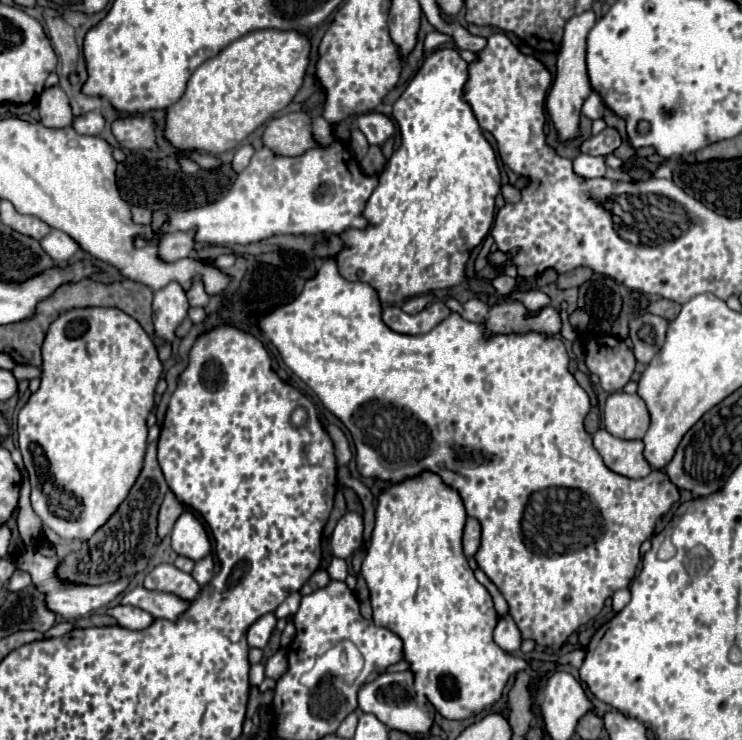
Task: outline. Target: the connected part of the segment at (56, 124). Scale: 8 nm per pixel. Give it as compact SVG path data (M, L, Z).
M60 86L44 90L42 96L38 98L38 108L42 124L48 128L66 128L74 122L68 96L62 92Z

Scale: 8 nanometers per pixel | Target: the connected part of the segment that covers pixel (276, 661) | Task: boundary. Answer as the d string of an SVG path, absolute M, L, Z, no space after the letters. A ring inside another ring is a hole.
M278 650L278 652L266 662L266 676L272 678L272 680L278 680L286 670L288 670L286 652L284 652L284 650Z

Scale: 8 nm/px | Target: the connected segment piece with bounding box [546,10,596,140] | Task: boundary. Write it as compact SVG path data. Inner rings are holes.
M586 10L582 14L572 16L564 26L564 38L562 38L562 44L558 48L558 62L556 62L558 72L556 72L554 84L552 84L548 98L546 98L546 108L548 108L550 118L558 130L558 136L562 140L570 140L570 138L578 136L580 108L582 108L582 102L592 92L588 72L586 72L586 36L594 24L596 24L596 14L592 10Z

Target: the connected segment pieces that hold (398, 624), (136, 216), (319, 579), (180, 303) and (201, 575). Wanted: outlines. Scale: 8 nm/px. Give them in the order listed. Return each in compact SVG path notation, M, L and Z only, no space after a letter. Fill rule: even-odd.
M424 472L422 476L418 478L412 478L412 480L406 480L402 484L392 484L388 486L388 490L384 490L378 498L378 508L376 508L376 526L374 526L374 532L372 532L372 540L370 540L370 548L368 548L368 554L362 562L362 576L370 588L370 604L372 604L372 612L374 612L374 622L378 626L384 626L388 630L392 630L394 634L398 634L402 638L402 652L404 652L404 660L410 664L410 672L414 674L414 684L416 684L416 690L422 690L424 696L428 698L428 702L434 706L434 710L442 716L442 718L448 718L448 720L466 720L466 718L472 718L476 714L486 714L486 712L492 712L494 706L498 704L498 700L502 698L502 692L504 692L504 686L508 684L510 676L518 672L518 662L514 656L506 654L492 638L492 632L498 624L498 614L494 610L494 602L492 602L492 596L490 592L476 580L474 572L470 570L468 566L468 560L462 552L462 528L464 528L464 522L466 522L466 510L464 510L464 504L458 496L458 492L454 488L448 488L440 476L432 474L432 472Z
M132 206L132 220L134 220L136 224L144 224L144 226L148 226L148 224L152 222L152 214L150 214L150 210L146 210L146 208Z
M316 570L316 572L312 574L312 578L300 588L300 594L312 594L312 592L324 588L328 582L330 582L328 572L326 572L326 570Z
M170 282L168 286L154 292L154 328L156 328L156 344L174 340L176 326L188 314L188 298L184 288L178 282Z
M206 556L206 558L202 558L202 560L196 562L192 576L194 576L194 580L196 580L200 586L204 586L206 582L210 582L210 578L212 578L212 570L214 570L212 556Z

